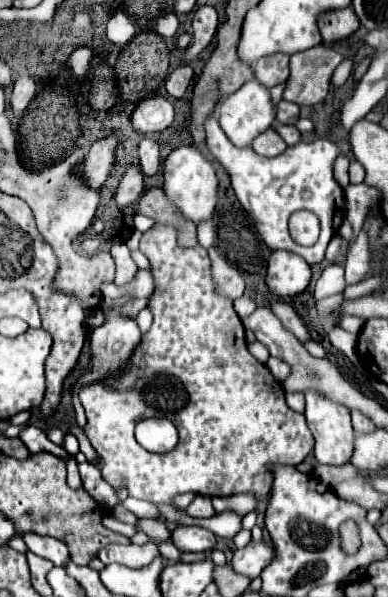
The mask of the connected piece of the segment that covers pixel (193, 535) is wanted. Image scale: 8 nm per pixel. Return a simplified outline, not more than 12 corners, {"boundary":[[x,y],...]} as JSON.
{"boundary":[[177,526],[171,542],[179,552],[209,552],[215,536],[201,526]]}

